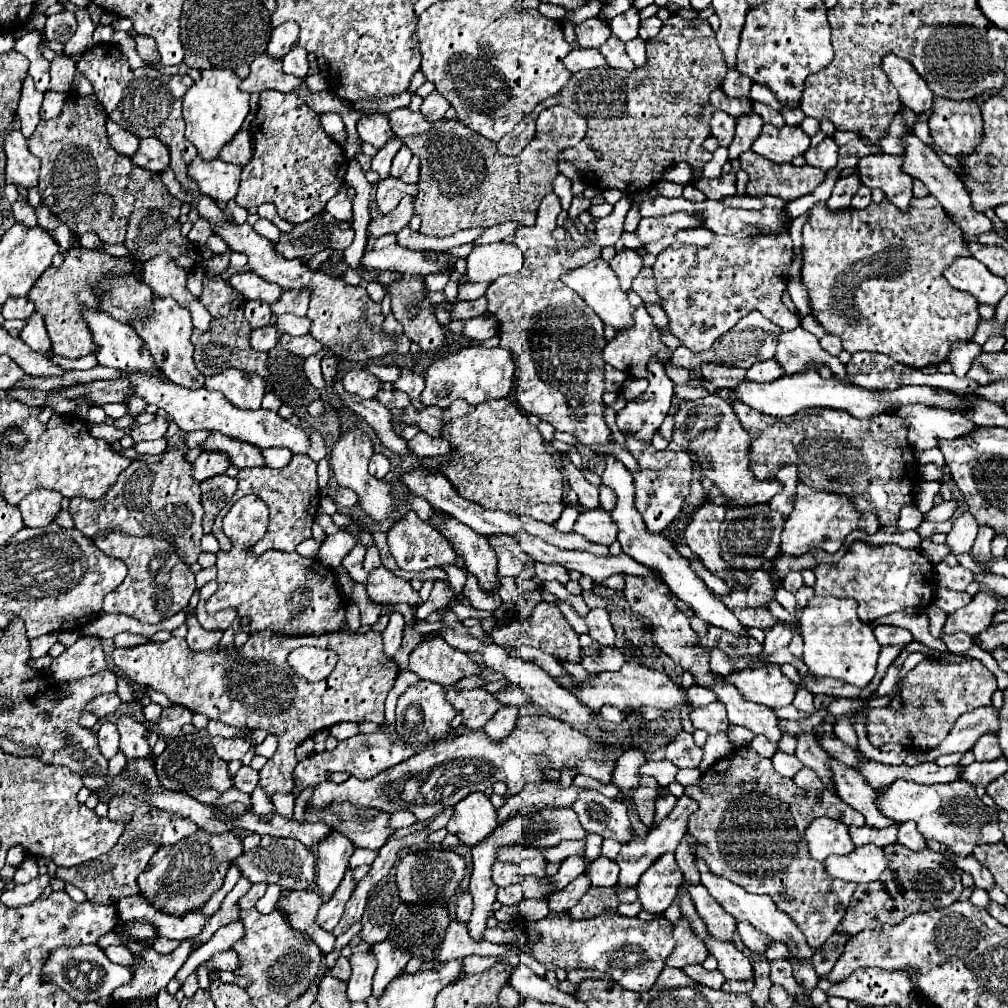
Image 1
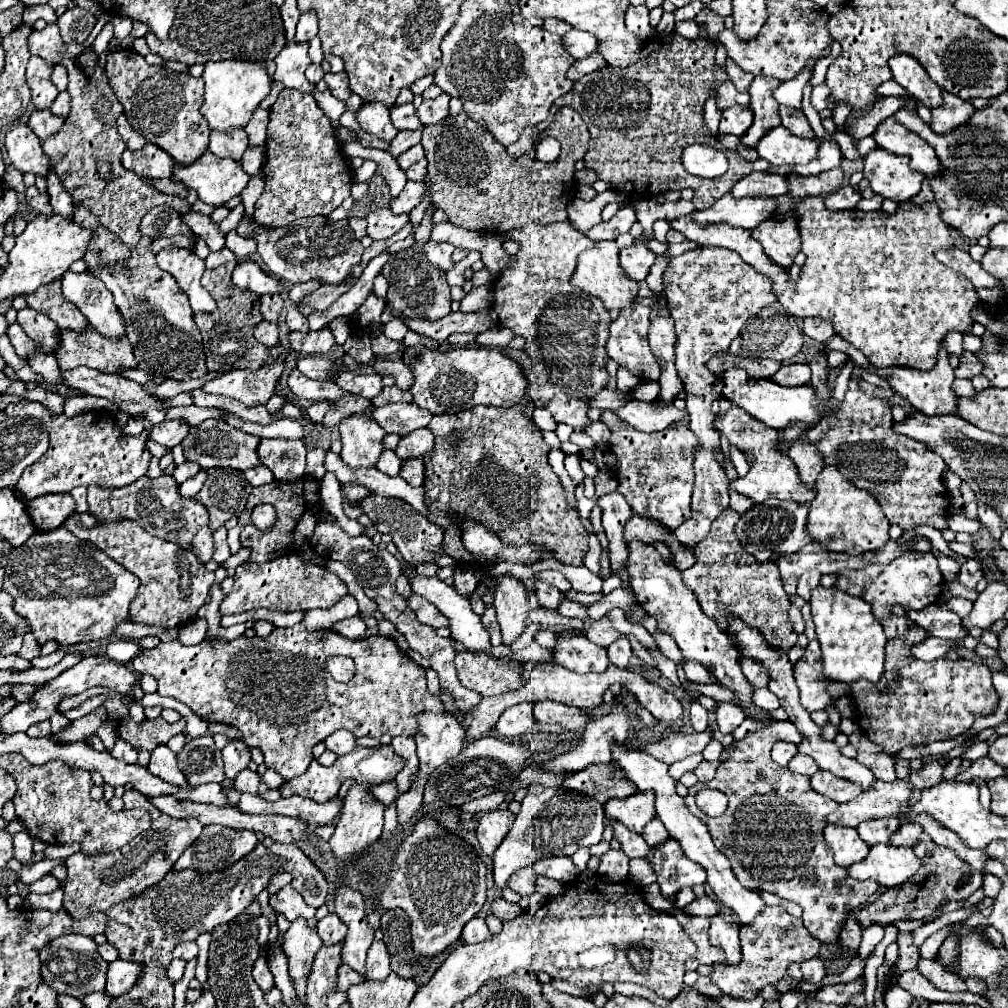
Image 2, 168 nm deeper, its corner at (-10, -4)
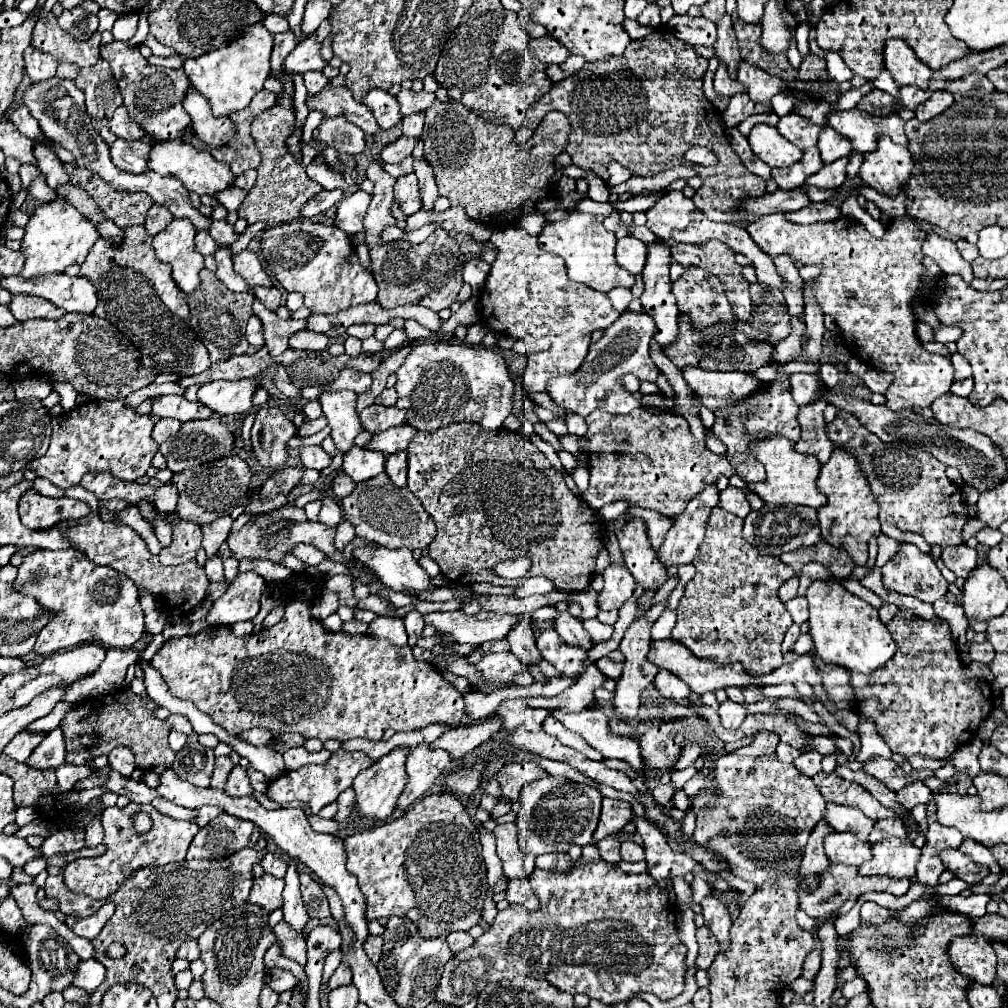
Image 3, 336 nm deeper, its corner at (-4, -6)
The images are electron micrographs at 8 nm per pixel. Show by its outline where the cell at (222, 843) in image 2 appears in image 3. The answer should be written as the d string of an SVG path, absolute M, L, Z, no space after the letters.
M220 814L210 824L200 828L194 836L186 860L202 858L226 858L248 846L250 834L254 830L252 822L234 818L230 814Z

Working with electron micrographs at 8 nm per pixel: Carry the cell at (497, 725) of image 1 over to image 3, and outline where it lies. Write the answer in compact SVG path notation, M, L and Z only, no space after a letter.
M526 698L504 700L498 706L498 714L502 716L506 730L526 726L526 730L530 730L530 732L542 730L542 722L548 716L548 712L544 708L532 708L530 704L526 704Z

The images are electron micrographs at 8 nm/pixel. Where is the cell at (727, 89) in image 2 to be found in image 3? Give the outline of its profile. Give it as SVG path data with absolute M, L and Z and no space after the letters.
M720 64L714 76L714 90L720 96L734 96L738 92L746 92L746 88L742 84L738 84L738 80L730 78L730 74L726 72L726 66Z

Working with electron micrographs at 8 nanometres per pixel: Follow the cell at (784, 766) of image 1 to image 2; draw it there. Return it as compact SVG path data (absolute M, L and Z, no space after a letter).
M796 754L796 758L792 758L788 768L796 774L806 774L806 776L814 776L820 770L816 762L812 762L812 758L808 758L806 754Z

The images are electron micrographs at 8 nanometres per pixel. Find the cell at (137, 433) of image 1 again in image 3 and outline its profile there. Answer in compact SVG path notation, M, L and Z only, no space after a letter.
M160 418L160 420L156 422L156 426L154 426L152 438L160 444L160 442L168 440L170 436L174 436L174 434L180 430L180 426L182 426L182 422L178 422L178 420L174 420L174 418Z

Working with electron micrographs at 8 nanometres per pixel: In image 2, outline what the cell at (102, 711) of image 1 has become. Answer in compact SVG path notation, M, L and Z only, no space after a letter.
M98 706L96 710L92 710L90 714L78 718L76 722L72 722L64 732L60 732L54 740L58 742L78 742L78 740L84 740L86 736L94 734L98 730L98 726L102 722L106 722L108 716L106 716L106 708L104 706Z

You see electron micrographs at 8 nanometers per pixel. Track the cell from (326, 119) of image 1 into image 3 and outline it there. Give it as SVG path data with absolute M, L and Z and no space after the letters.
M316 32L310 34L302 44L298 44L290 56L286 58L286 72L292 74L304 74L308 70L324 70L328 66L328 62L322 58L320 54L322 44L318 42Z

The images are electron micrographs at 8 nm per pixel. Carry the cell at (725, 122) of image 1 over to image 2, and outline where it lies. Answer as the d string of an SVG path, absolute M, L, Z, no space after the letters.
M732 106L728 110L722 112L722 120L720 120L720 134L734 134L734 136L742 136L750 124L752 124L752 110L750 108L742 108L742 106Z

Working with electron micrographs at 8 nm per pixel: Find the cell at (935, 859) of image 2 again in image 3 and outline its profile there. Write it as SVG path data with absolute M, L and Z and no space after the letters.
M944 850L940 854L940 858L946 862L948 870L952 870L966 884L978 884L978 882L982 882L984 876L990 874L990 870L986 866L976 864L970 856L962 854L960 850Z

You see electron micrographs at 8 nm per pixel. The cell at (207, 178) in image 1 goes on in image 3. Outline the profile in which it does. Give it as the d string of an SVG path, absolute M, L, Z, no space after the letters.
M152 140L148 168L162 174L162 176L176 176L178 180L182 180L182 184L190 192L198 192L200 196L202 194L214 196L216 192L222 192L234 184L234 176L232 176L230 166L226 162L218 162L212 158L212 154L200 152L200 150L196 150L190 144L184 144L180 140L174 140L170 144L162 144L162 140Z

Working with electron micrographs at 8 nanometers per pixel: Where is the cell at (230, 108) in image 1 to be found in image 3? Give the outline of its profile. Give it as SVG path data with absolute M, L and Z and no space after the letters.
M262 22L248 30L250 32L242 34L240 40L232 40L230 44L224 44L222 48L206 52L198 58L188 58L184 64L190 84L210 100L214 116L228 116L230 112L246 108L254 94L264 88L264 80L272 72L270 54L274 46L274 34L270 34Z

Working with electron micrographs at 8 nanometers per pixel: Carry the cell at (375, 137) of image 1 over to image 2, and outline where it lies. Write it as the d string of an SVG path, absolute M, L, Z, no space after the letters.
M378 102L362 104L358 114L356 114L356 120L358 120L362 130L370 132L378 140L392 142L394 136L398 134L398 130L392 126L392 120L388 118L388 110L390 110L388 106L378 104Z

